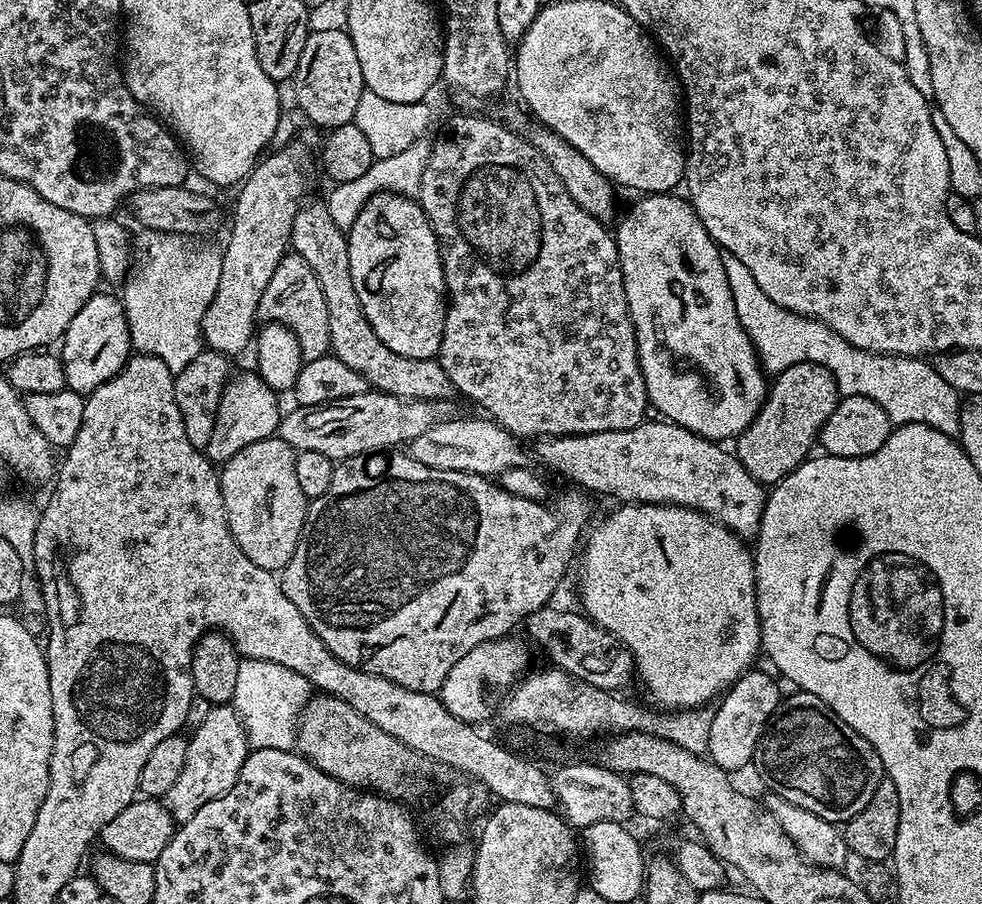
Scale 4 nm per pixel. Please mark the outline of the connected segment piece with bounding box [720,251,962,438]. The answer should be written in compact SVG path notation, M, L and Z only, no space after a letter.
M721 251L720 257L722 258L722 266L726 266L726 282L730 282L730 294L734 294L734 310L738 310L738 322L742 322L742 326L746 330L750 342L756 347L756 355L760 357L760 367L764 369L765 373L775 374L786 370L790 366L798 366L798 362L814 362L818 366L826 366L826 370L830 370L830 374L834 374L841 397L861 396L862 398L870 398L874 402L878 402L878 406L882 406L882 410L886 410L886 414L891 418L893 425L925 424L947 436L953 438L959 437L960 410L962 407L961 393L956 392L954 386L950 386L950 382L946 382L946 378L942 378L942 374L938 374L936 367L929 363L927 359L919 356L889 356L882 352L867 352L866 350L862 350L858 346L846 342L846 338L842 338L837 332L830 330L830 326L826 326L821 320L811 320L809 316L799 316L790 310L786 310L782 306L778 306L774 302L770 302L770 298L766 298L762 286L758 286L758 282L754 282L754 274L750 274L750 270L746 270L746 265L744 265L743 262L738 258L734 258L734 254L725 251Z

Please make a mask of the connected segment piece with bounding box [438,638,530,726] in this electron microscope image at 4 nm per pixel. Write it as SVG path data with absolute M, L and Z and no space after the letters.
M501 638L482 642L474 646L474 650L466 654L466 658L458 658L458 662L454 662L454 670L446 674L446 682L442 682L438 693L440 701L446 706L446 710L450 710L450 714L454 714L454 718L465 720L468 724L483 725L483 720L488 720L492 716L492 704L484 697L488 684L492 688L508 690L529 671L529 645L523 639L512 639Z

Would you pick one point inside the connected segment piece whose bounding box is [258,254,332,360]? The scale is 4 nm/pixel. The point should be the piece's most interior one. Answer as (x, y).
(292, 298)

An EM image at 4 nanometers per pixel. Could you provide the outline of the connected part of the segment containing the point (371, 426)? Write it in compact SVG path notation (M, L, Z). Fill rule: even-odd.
M375 390L342 398L335 404L296 406L293 409L293 412L285 411L281 415L278 429L280 439L287 442L291 448L295 448L297 452L315 450L318 454L326 454L326 458L330 458L333 462L349 460L351 456L384 454L397 446L406 446L414 438L418 438L418 434L430 430L430 426L434 426L438 420L447 420L450 416L450 412L447 412L444 406L437 406L431 400L400 400L397 396Z

